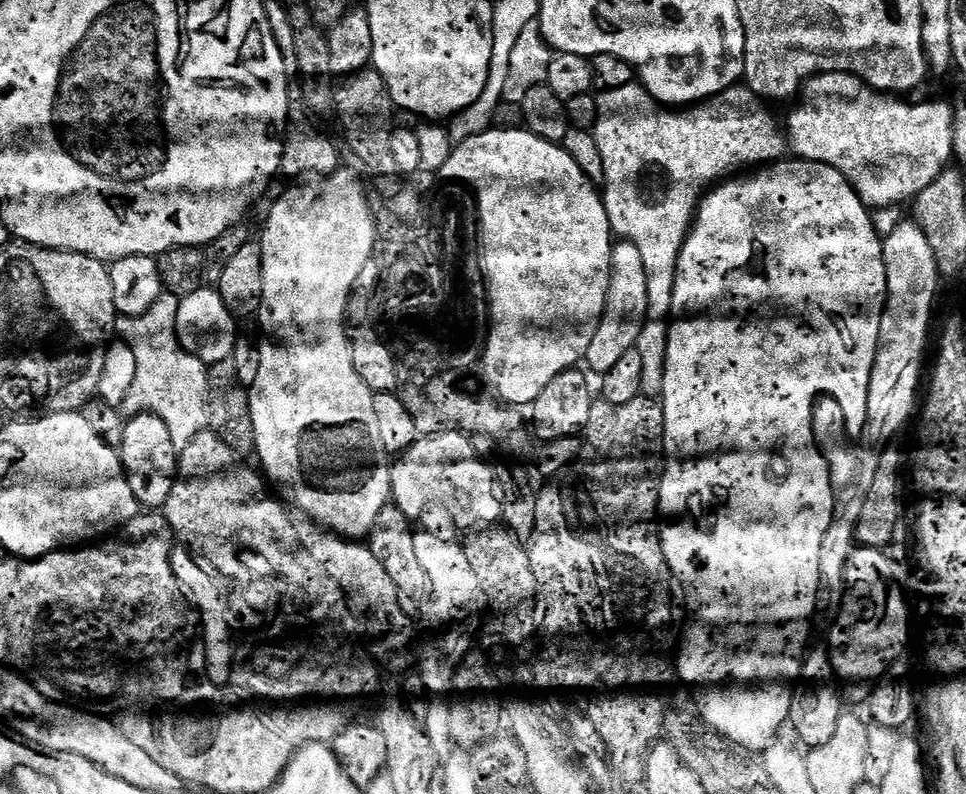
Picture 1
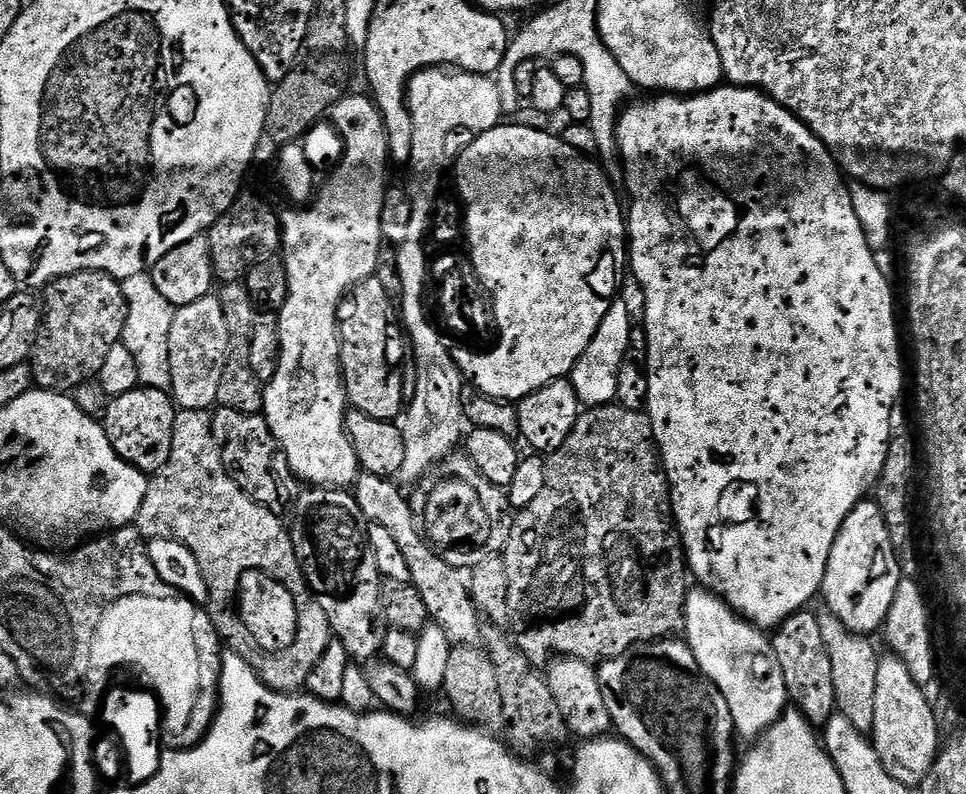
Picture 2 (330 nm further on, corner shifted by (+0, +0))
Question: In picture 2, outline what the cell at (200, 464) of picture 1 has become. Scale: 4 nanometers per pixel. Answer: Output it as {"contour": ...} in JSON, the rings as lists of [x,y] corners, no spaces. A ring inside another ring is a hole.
{"contour":[[[177,411],[170,458],[166,458],[166,466],[149,479],[146,498],[142,498],[134,527],[141,537],[148,536],[149,541],[177,540],[194,554],[202,570],[212,628],[239,656],[252,658],[258,652],[255,642],[242,630],[239,615],[232,610],[228,612],[228,607],[233,607],[239,580],[246,571],[262,571],[280,582],[297,604],[304,665],[287,664],[284,658],[277,659],[268,676],[263,677],[264,685],[272,692],[289,694],[297,693],[307,685],[308,672],[314,670],[318,658],[322,658],[330,639],[328,619],[322,606],[314,602],[285,521],[251,500],[236,485],[234,478],[230,478],[222,462],[220,445],[214,442],[211,411]]]}

